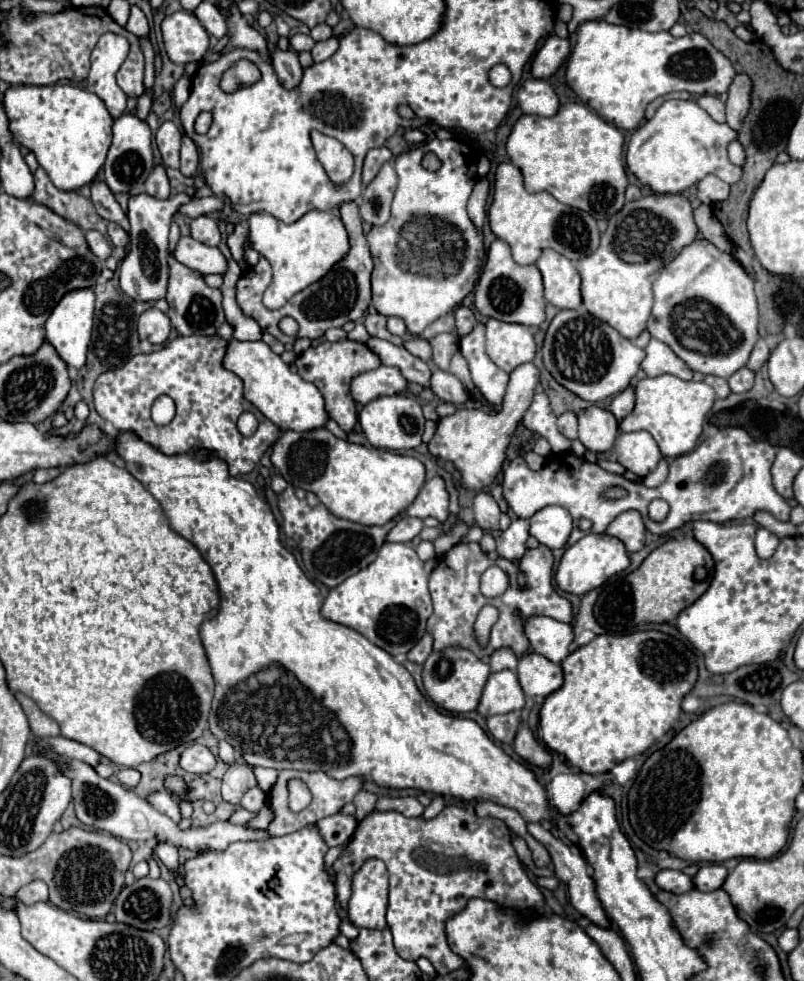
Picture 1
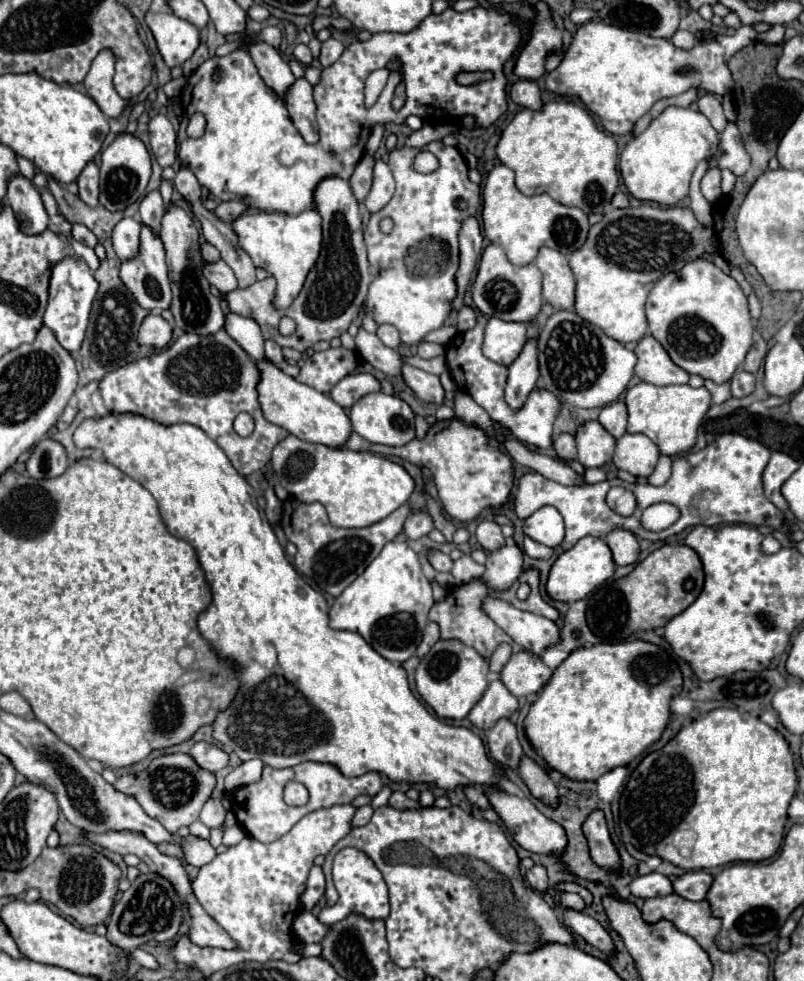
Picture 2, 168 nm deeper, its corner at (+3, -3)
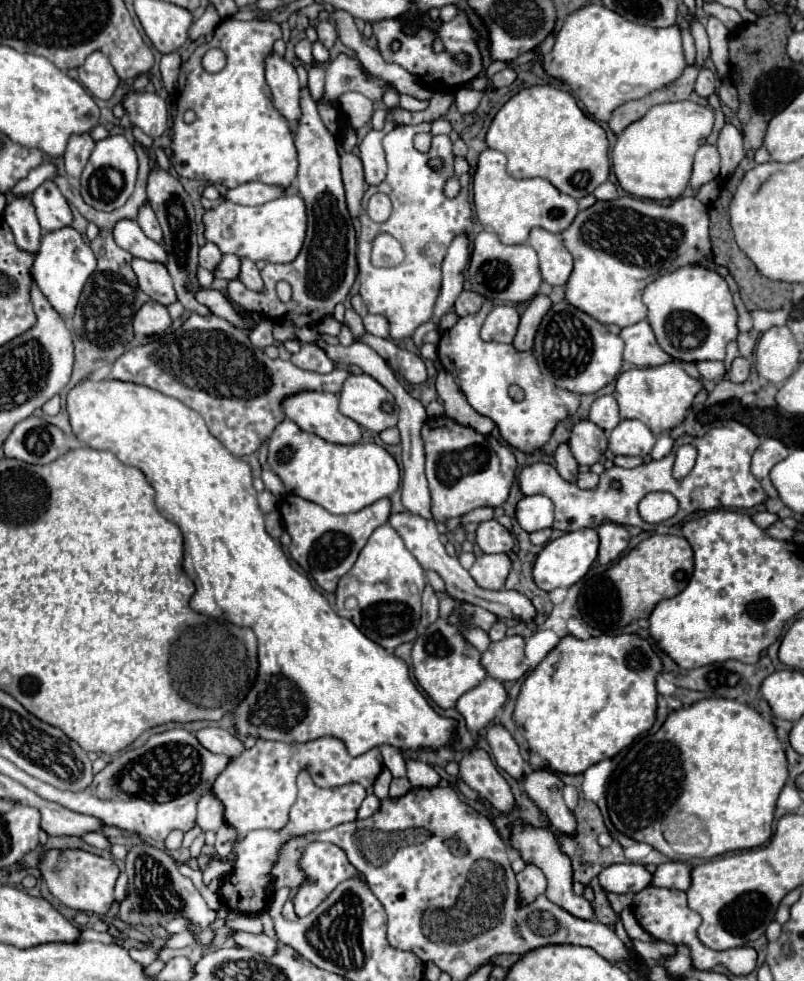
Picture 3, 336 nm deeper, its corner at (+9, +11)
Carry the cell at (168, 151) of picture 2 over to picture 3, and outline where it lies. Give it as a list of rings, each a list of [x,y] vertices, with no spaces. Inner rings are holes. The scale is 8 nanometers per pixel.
[[[131,92],[123,98],[123,106],[135,126],[147,136],[159,138],[167,130],[167,106],[165,100],[151,92]]]

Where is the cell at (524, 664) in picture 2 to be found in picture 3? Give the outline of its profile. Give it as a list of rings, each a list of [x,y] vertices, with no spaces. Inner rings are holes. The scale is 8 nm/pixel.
[[[507,636],[491,642],[481,656],[481,664],[489,676],[501,682],[517,682],[529,670],[525,662],[525,640],[521,636]]]

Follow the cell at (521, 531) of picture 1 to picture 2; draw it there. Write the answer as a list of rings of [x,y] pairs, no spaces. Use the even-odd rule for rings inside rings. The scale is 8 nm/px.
[[[509,542],[507,546],[487,554],[485,572],[481,574],[481,582],[495,592],[509,590],[511,584],[523,572],[523,552]]]

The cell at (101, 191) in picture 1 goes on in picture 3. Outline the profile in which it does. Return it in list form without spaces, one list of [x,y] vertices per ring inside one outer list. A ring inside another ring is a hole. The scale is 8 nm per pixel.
[[[81,134],[81,136],[71,136],[69,144],[67,144],[67,150],[63,154],[65,158],[65,170],[71,178],[79,180],[81,178],[81,172],[85,168],[85,164],[89,162],[89,156],[95,148],[95,142],[89,134]]]

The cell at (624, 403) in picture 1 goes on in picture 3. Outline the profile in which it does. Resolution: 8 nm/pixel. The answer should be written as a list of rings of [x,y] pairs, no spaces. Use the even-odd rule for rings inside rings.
[[[613,394],[607,396],[599,396],[593,404],[591,404],[591,412],[589,412],[589,420],[595,422],[597,426],[601,426],[605,432],[611,432],[619,422],[619,406]]]

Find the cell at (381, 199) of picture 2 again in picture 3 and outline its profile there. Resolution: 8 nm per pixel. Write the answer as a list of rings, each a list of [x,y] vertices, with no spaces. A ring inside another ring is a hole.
[[[387,124],[381,132],[371,130],[359,144],[359,156],[365,166],[365,182],[369,186],[381,184],[387,176],[387,164],[385,164],[385,152],[383,152],[381,140],[383,140],[385,132],[389,132],[391,128],[393,128],[393,124]]]

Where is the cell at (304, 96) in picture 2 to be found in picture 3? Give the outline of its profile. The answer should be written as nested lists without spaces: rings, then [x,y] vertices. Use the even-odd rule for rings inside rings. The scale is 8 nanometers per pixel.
[[[301,88],[301,118],[295,124],[293,136],[299,152],[299,174],[297,174],[297,192],[307,204],[307,238],[299,252],[299,256],[291,264],[267,264],[261,270],[263,290],[249,290],[239,278],[231,280],[229,300],[237,306],[257,312],[269,320],[283,318],[295,328],[317,326],[319,320],[327,314],[333,316],[333,310],[339,302],[345,302],[349,290],[357,278],[357,238],[351,214],[345,202],[345,188],[339,170],[339,152],[337,140],[325,128],[319,118],[317,104],[313,102],[309,88]],[[277,282],[289,282],[293,288],[293,296],[287,304],[277,298],[275,286]]]

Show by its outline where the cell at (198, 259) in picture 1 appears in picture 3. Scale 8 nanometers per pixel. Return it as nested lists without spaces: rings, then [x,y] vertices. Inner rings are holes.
[[[223,254],[217,268],[213,270],[215,278],[225,278],[225,280],[233,280],[239,276],[239,258],[235,254]]]

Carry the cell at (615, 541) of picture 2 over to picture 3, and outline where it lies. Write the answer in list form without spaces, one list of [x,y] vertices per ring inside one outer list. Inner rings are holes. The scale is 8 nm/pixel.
[[[605,522],[601,524],[599,532],[599,564],[609,564],[615,558],[619,558],[627,544],[629,544],[629,532],[625,526],[615,524],[615,522]]]

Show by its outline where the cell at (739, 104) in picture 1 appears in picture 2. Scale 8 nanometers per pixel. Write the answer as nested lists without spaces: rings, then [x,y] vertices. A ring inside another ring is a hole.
[[[733,122],[727,124],[727,128],[721,132],[721,156],[719,156],[719,168],[731,170],[735,176],[743,176],[749,168],[749,156],[743,148],[739,130]]]

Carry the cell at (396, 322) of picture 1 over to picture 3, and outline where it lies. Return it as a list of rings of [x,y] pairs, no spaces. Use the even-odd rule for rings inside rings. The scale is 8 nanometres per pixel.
[[[367,314],[363,318],[363,324],[365,324],[365,330],[373,336],[381,336],[381,338],[389,338],[389,322],[385,316],[379,316],[379,314]]]

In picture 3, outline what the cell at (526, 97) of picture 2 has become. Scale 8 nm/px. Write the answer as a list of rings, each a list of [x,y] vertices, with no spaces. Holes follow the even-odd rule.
[[[505,68],[505,70],[497,72],[491,80],[493,80],[493,84],[495,84],[497,88],[501,88],[501,86],[511,86],[511,84],[515,82],[515,78],[517,78],[515,70],[513,70],[513,68]]]

